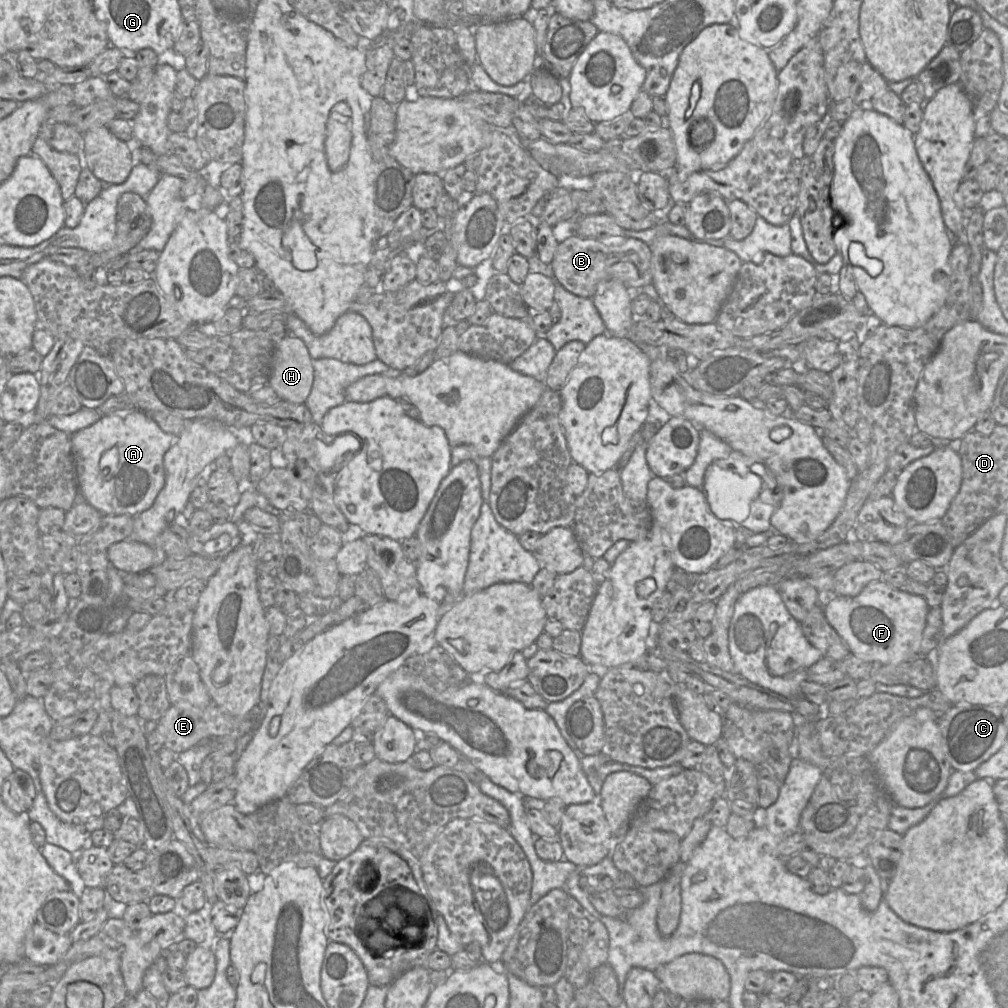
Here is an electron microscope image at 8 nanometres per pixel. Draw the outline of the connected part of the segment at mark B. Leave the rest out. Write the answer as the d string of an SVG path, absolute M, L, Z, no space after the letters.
M572 235L558 244L551 263L553 278L567 291L583 298L592 298L598 288L610 279L620 280L626 287L642 287L653 281L651 255L646 243L632 237L593 239Z

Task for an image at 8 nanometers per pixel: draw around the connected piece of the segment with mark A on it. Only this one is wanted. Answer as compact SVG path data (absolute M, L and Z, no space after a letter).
M135 409L124 414L102 416L94 424L71 435L71 445L75 462L78 491L83 494L86 502L97 509L102 515L135 516L140 514L153 505L156 497L165 485L164 455L171 447L171 435L163 432L159 425L146 412L143 412L140 409Z

